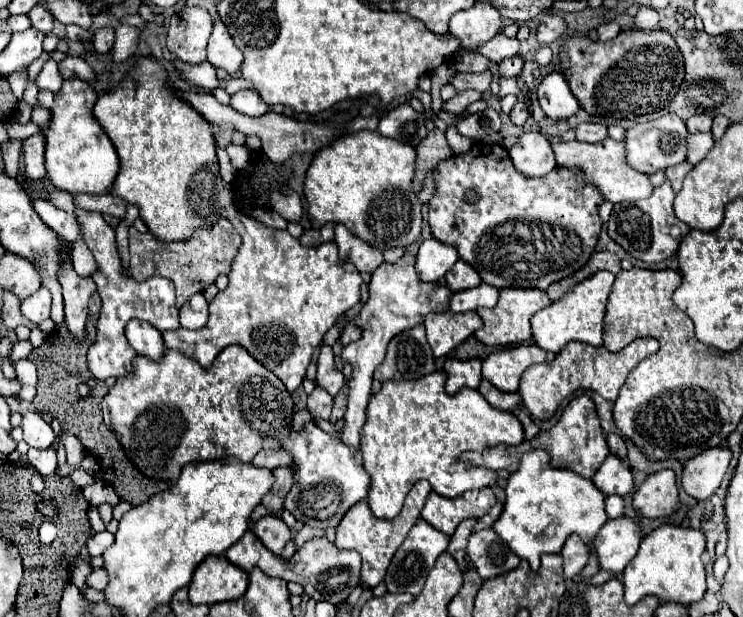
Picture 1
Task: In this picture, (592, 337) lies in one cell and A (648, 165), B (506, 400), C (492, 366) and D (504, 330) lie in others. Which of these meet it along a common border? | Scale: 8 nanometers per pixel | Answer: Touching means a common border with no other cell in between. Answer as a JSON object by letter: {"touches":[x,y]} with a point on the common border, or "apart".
{"A":"apart","B":"apart","C":{"touches":[544,348]},"D":{"touches":[532,317]}}

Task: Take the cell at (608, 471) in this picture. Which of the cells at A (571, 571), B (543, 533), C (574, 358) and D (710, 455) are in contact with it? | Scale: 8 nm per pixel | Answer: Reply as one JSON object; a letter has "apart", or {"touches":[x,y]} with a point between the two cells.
{"A":"apart","B":{"touches":[598,487]},"C":"apart","D":"apart"}

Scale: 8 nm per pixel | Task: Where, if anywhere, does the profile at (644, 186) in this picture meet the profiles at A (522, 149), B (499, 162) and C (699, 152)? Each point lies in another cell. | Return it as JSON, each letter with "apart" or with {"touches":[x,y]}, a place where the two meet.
{"A":{"touches":[554,154]},"B":{"touches":[585,178]},"C":"apart"}

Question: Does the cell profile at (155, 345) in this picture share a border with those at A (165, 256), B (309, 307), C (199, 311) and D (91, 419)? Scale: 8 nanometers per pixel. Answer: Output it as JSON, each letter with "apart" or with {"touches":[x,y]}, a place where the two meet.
{"A":"apart","B":{"touches":[162,340]},"C":"apart","D":"apart"}

